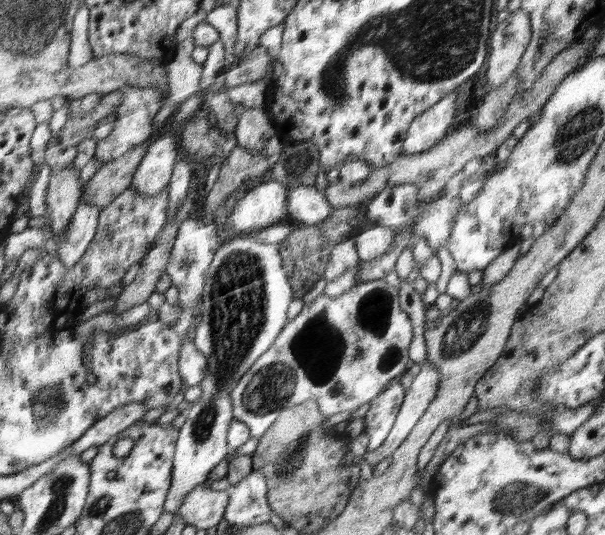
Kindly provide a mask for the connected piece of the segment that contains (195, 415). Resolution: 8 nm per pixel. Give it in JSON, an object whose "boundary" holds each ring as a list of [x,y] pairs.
{"boundary":[[[239,234],[224,241],[217,250],[209,269],[205,273],[204,289],[201,295],[201,321],[192,328],[192,339],[196,349],[207,359],[205,378],[198,384],[202,394],[191,404],[187,420],[178,430],[177,450],[174,452],[173,486],[167,495],[163,511],[177,514],[186,496],[205,482],[211,471],[229,456],[228,432],[233,420],[231,391],[237,381],[246,374],[251,365],[273,344],[281,329],[287,324],[287,308],[294,296],[293,287],[287,275],[282,252],[278,244],[267,244],[249,234]]]}

